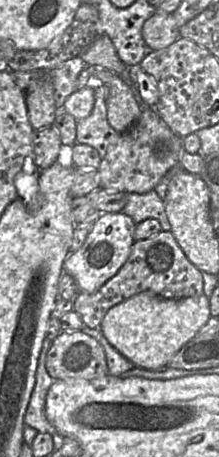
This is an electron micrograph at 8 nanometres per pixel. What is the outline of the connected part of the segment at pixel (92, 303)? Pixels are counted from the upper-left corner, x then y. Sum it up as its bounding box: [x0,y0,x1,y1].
[73,230,203,328]

